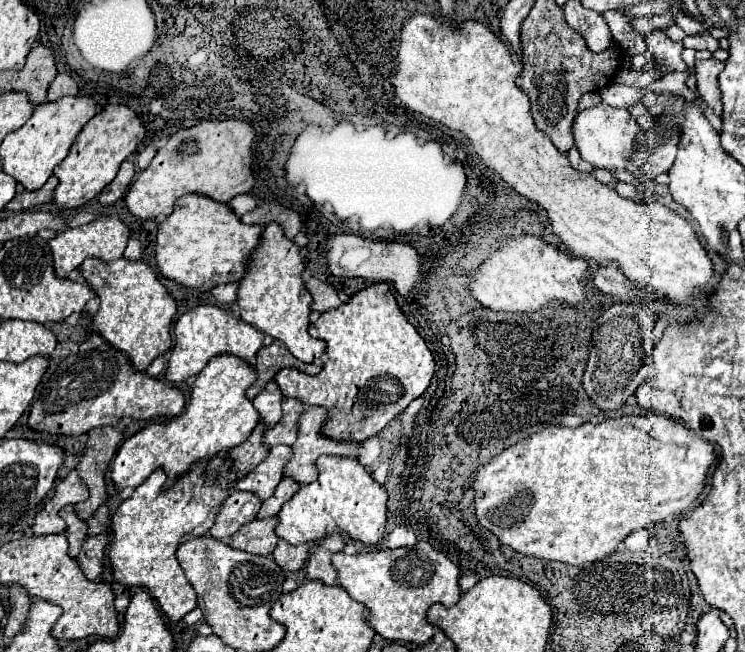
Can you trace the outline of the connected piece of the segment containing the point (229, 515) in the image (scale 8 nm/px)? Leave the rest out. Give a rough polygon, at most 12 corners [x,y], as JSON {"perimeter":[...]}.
{"perimeter":[[233,490],[209,536],[227,540],[257,516],[261,500]]}

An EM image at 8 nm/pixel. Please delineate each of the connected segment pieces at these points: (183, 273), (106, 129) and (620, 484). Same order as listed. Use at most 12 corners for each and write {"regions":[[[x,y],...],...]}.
{"regions":[[[183,196],[157,230],[161,276],[209,292],[245,276],[263,228]],[[105,106],[55,168],[57,208],[93,200],[145,128]],[[659,416],[553,426],[473,480],[523,556],[581,566],[697,506],[713,446]]]}

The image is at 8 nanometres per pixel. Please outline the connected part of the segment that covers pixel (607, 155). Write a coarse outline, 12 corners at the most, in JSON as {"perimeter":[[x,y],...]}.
{"perimeter":[[605,102],[581,110],[573,140],[595,168],[625,170],[639,124]]}

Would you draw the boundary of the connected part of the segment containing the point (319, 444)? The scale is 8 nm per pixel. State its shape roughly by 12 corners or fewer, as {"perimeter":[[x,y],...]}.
{"perimeter":[[323,408],[299,416],[293,456],[283,476],[297,484],[317,480],[321,454],[349,454],[355,444],[321,436]]}

